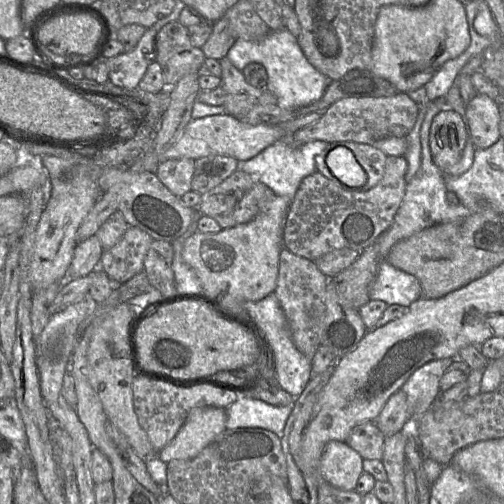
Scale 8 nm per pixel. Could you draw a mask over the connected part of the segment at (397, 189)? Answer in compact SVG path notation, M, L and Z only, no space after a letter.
M404 155L387 156L381 180L367 191L345 190L318 171L306 176L300 183L285 220L283 247L300 257L311 261L336 249L350 248L362 252L391 225L406 192L405 175L408 163Z

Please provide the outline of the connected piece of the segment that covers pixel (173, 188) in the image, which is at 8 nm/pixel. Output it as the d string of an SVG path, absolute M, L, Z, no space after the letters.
M177 158L163 161L156 169L159 180L177 197L191 191L195 160Z

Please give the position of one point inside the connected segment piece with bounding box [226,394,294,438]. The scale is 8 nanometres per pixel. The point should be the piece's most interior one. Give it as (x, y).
(246, 412)

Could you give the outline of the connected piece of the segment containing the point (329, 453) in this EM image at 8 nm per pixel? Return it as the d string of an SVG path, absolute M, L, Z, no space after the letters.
M330 441L319 462L320 476L342 490L354 490L363 472L362 456L345 441Z

